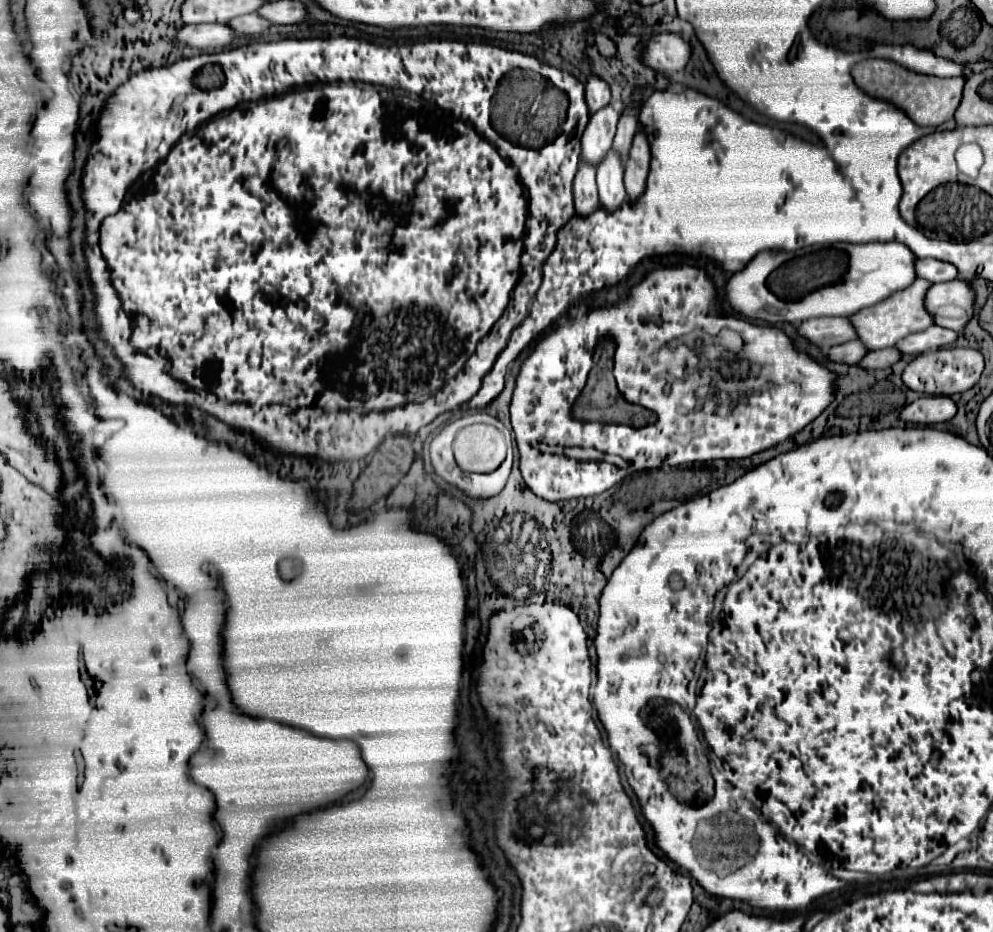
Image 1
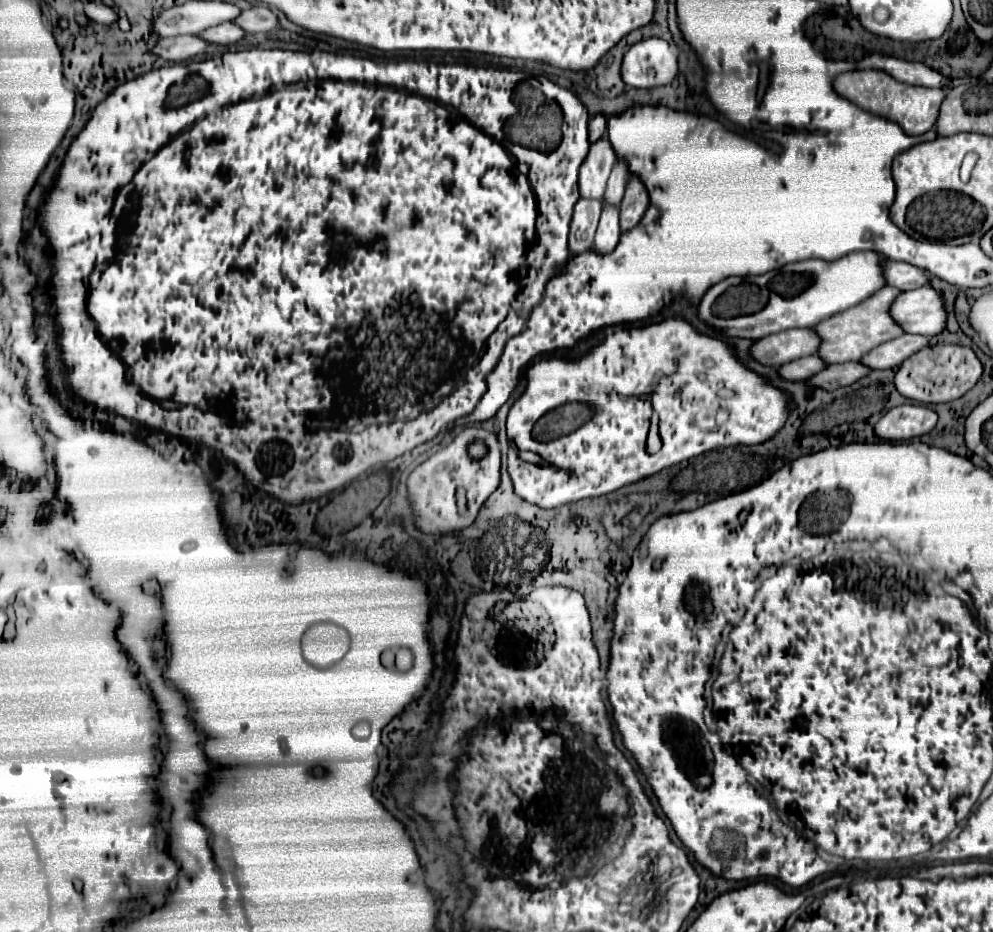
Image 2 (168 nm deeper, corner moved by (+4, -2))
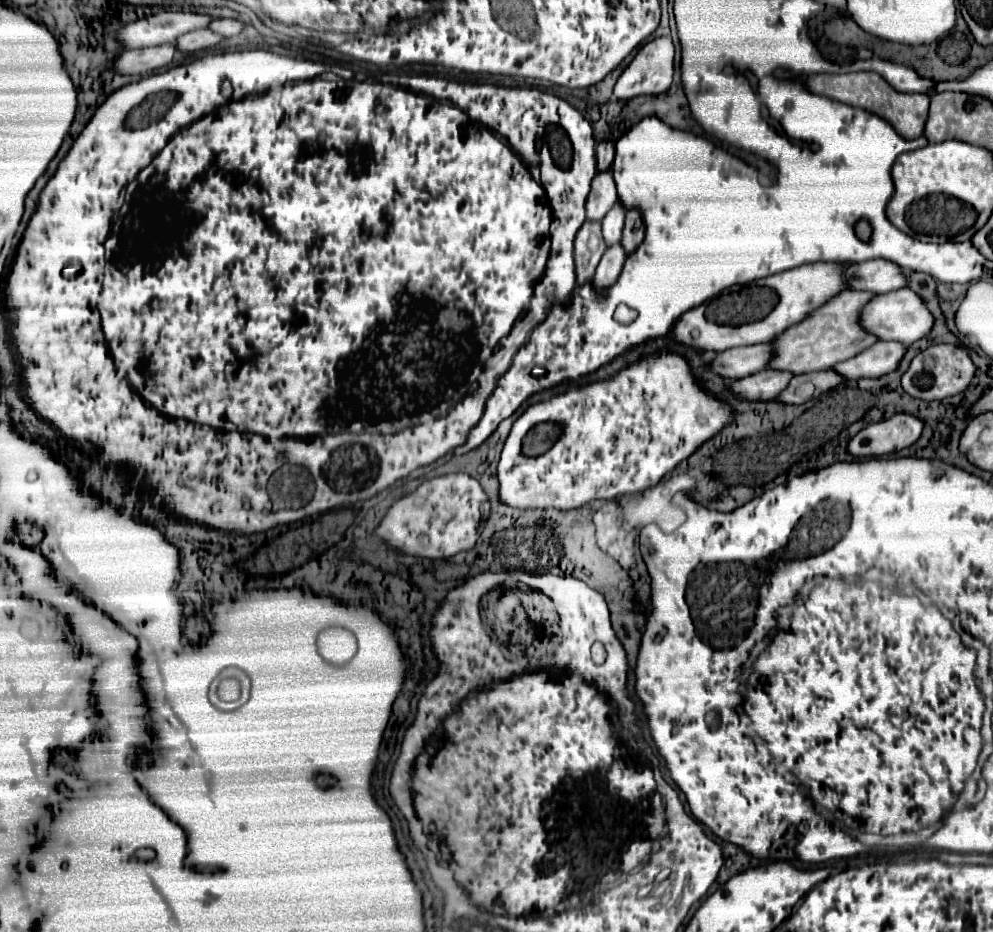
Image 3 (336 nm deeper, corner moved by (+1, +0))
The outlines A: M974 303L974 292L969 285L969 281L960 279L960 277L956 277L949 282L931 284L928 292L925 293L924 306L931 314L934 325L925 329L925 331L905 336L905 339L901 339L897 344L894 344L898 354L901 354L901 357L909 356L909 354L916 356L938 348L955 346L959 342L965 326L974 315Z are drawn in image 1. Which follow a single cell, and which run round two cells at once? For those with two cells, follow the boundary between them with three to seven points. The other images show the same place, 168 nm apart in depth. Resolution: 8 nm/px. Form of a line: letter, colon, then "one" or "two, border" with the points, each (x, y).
A: two, border (934, 325), (953, 329), (960, 334)

